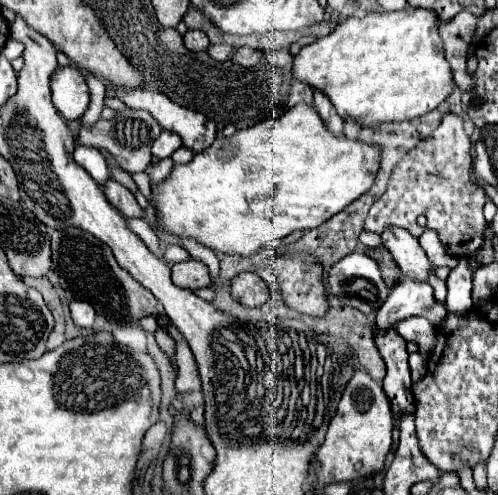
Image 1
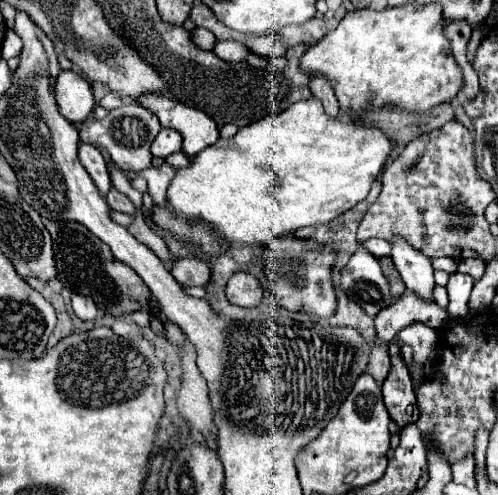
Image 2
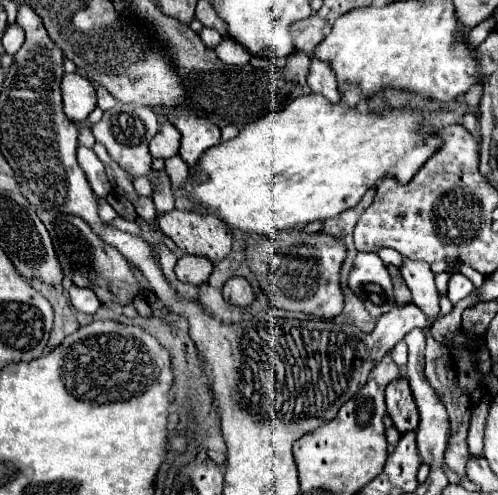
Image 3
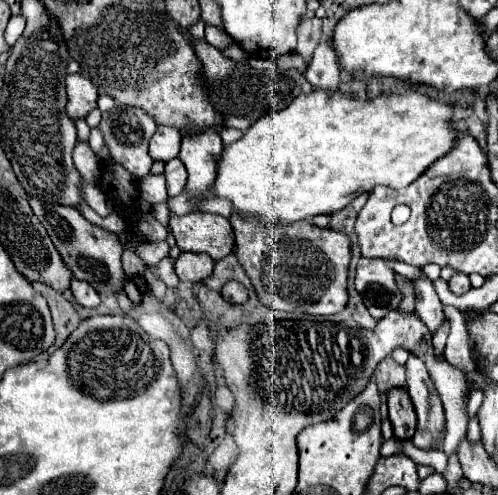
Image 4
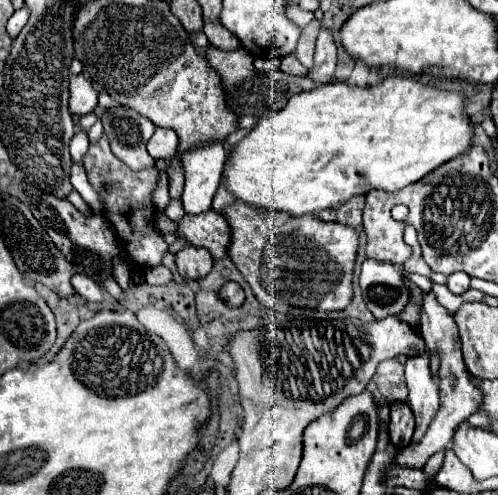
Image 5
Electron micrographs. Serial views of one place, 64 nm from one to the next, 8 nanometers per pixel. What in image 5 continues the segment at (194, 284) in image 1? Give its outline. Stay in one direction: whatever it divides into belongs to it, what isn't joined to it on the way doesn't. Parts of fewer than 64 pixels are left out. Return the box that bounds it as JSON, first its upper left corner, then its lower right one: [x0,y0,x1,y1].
[176,246,214,280]

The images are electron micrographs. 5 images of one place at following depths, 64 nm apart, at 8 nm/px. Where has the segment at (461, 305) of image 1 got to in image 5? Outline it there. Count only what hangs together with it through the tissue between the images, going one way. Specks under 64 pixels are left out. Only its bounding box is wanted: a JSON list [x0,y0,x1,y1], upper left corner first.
[446,272,470,294]

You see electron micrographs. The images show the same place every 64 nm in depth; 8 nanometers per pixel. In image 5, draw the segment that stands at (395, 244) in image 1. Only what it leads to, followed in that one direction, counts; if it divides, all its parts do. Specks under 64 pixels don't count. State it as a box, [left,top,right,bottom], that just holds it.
[396,294,482,468]

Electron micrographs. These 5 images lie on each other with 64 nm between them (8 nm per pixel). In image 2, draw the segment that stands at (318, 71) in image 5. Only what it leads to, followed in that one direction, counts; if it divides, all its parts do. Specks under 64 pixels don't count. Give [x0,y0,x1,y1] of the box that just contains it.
[310,76,340,116]

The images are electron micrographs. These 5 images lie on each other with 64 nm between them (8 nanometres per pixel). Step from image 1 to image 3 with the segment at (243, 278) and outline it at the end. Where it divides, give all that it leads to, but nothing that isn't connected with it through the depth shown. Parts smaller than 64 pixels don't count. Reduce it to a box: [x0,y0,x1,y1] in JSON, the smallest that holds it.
[222,278,254,306]

